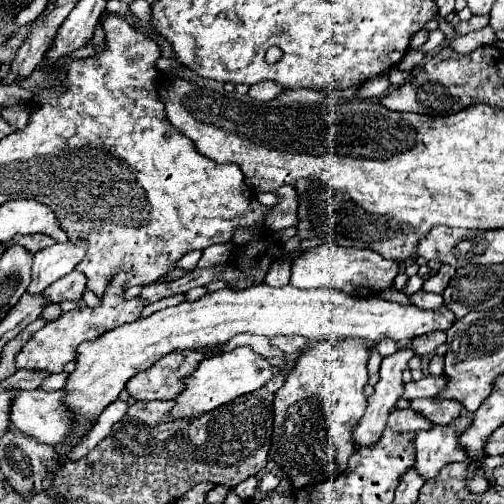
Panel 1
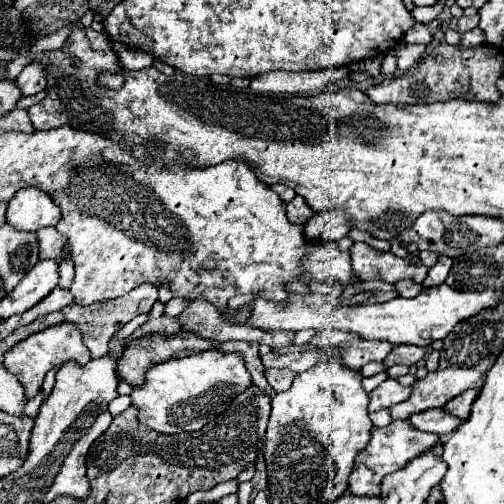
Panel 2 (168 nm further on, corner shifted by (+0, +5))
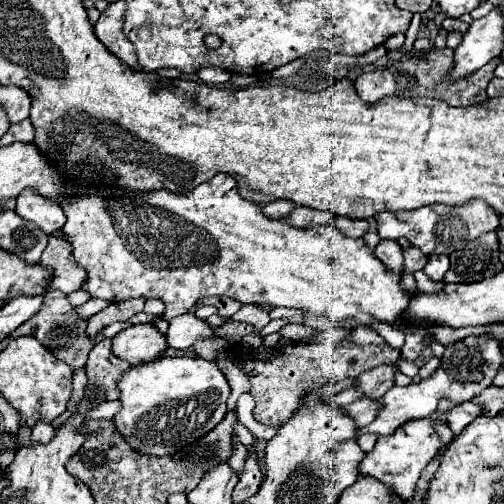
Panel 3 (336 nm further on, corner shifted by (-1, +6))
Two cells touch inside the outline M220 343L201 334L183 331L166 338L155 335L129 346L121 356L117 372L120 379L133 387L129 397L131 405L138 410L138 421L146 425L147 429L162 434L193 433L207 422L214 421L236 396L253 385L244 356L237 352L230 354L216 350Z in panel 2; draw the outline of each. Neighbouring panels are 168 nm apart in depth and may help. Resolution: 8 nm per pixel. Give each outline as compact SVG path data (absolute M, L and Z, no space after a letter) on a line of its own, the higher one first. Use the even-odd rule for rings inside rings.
M189 331L166 338L155 335L129 346L121 356L117 372L120 379L130 386L143 386L150 367L167 360L180 359L189 354L216 349L220 343Z
M210 349L150 367L146 383L133 387L129 397L131 405L138 410L138 421L147 429L162 434L193 433L207 422L214 421L236 396L251 385L252 376L242 354Z

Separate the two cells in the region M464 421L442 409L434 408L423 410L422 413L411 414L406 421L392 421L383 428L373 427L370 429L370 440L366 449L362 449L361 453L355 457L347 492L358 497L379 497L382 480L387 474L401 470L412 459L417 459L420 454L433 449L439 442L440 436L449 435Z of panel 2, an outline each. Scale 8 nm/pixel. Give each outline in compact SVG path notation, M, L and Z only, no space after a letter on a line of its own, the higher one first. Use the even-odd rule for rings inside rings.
M438 408L411 414L407 419L414 426L415 430L438 434L439 437L446 434L449 435L465 421Z
M408 419L392 421L383 428L373 427L370 429L370 440L366 449L362 449L355 457L347 492L358 497L379 497L382 480L387 474L393 474L394 471L406 467L412 459L417 459L420 454L433 449L438 442L438 434L415 430Z

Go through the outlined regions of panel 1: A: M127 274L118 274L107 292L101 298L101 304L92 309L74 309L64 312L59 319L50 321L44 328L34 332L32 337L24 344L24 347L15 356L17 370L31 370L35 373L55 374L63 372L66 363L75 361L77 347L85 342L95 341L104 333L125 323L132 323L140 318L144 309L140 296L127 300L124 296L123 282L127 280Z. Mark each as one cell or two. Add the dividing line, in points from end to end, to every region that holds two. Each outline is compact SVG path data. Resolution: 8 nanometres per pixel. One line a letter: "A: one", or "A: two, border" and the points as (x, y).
A: one

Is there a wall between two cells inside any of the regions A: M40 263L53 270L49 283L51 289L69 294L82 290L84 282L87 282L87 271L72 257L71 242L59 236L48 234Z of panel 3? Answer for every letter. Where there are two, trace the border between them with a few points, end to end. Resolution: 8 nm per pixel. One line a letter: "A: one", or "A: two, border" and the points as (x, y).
A: one

